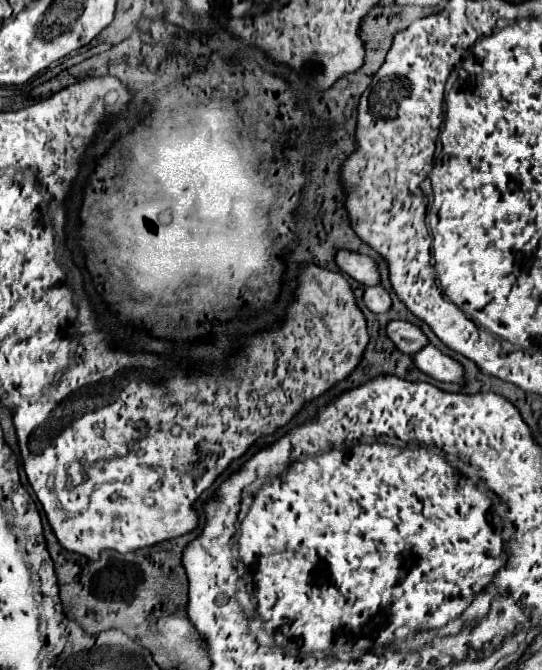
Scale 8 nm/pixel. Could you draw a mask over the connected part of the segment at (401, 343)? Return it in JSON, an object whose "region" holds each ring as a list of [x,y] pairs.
{"region":[[[390,320],[386,324],[386,336],[404,354],[412,354],[414,350],[420,350],[422,344],[428,342],[428,338],[420,332],[418,326],[410,324],[410,322],[404,322],[404,320]]]}

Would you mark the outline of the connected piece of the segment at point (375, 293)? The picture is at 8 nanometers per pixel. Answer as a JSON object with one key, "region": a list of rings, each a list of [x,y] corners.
{"region":[[[370,286],[364,290],[364,304],[372,310],[372,312],[386,312],[390,310],[390,296],[382,286]]]}

